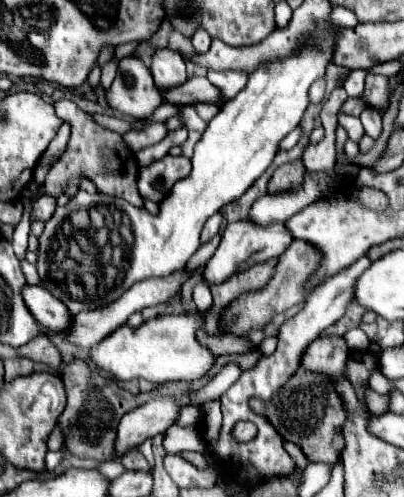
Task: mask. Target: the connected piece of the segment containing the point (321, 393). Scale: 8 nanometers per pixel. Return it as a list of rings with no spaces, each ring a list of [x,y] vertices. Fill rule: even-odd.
[[[297,369],[289,381],[273,395],[269,401],[253,399],[249,401],[251,409],[265,417],[281,437],[293,441],[301,447],[307,463],[327,463],[333,467],[343,449],[341,425],[345,423],[345,407],[333,389],[333,383],[319,373],[309,373],[305,369]]]

